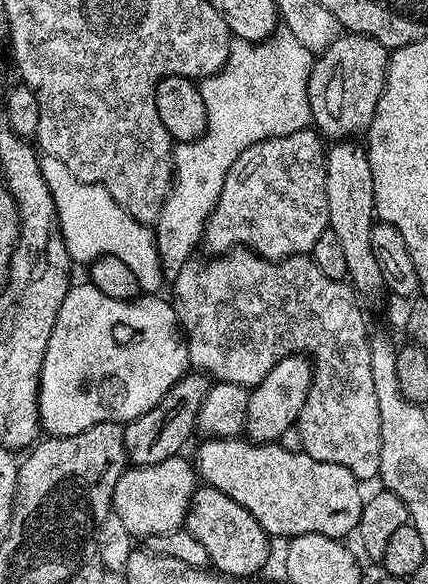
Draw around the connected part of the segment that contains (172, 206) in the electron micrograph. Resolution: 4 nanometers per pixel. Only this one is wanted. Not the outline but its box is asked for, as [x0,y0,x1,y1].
[155,30,314,282]

